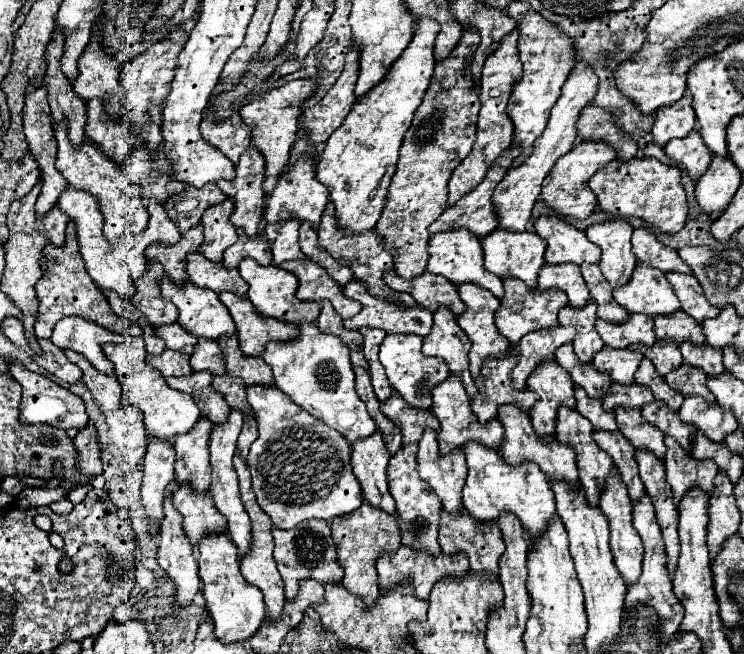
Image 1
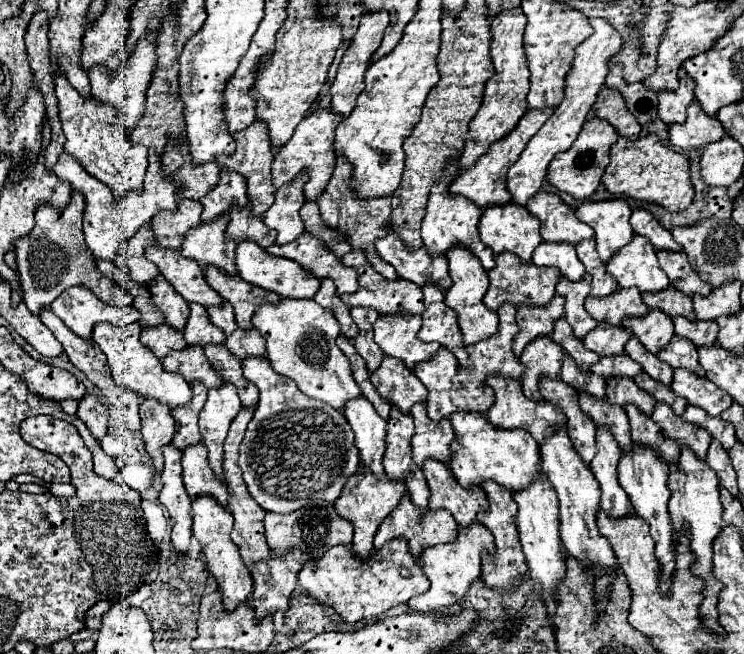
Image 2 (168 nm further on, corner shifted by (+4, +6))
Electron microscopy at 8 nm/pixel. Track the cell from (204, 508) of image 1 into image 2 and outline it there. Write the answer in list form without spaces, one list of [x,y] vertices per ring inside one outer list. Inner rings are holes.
[[[201,444],[189,446],[183,450],[183,484],[191,500],[207,494],[215,498],[223,508],[227,508],[227,486],[213,476],[209,464],[207,464],[207,448]]]

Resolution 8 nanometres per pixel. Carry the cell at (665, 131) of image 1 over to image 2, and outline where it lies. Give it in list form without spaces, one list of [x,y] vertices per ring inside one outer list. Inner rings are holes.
[[[681,74],[679,82],[681,84],[679,84],[679,88],[675,92],[661,92],[659,94],[657,114],[663,120],[663,124],[667,124],[667,126],[683,124],[685,118],[687,118],[687,108],[695,100],[693,98],[695,82],[687,74]]]

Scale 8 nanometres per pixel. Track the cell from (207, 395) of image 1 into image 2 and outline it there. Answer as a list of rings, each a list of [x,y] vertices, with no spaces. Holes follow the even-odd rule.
[[[187,346],[181,352],[171,352],[163,358],[163,368],[173,374],[181,374],[189,384],[203,382],[207,388],[217,388],[223,384],[221,376],[207,362],[203,348]]]

